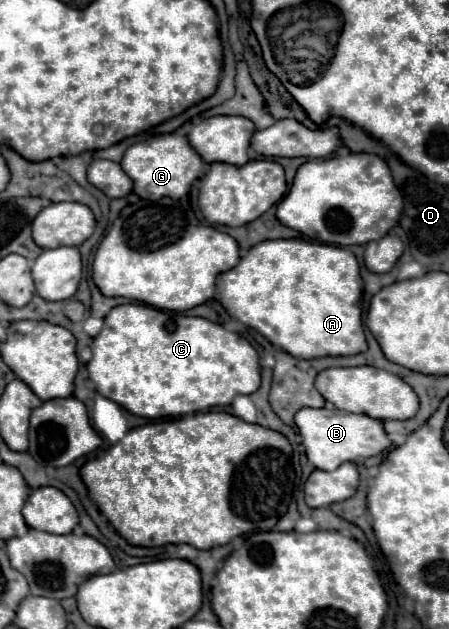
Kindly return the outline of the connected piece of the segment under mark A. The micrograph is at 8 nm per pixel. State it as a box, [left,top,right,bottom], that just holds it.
[214,239,367,359]

